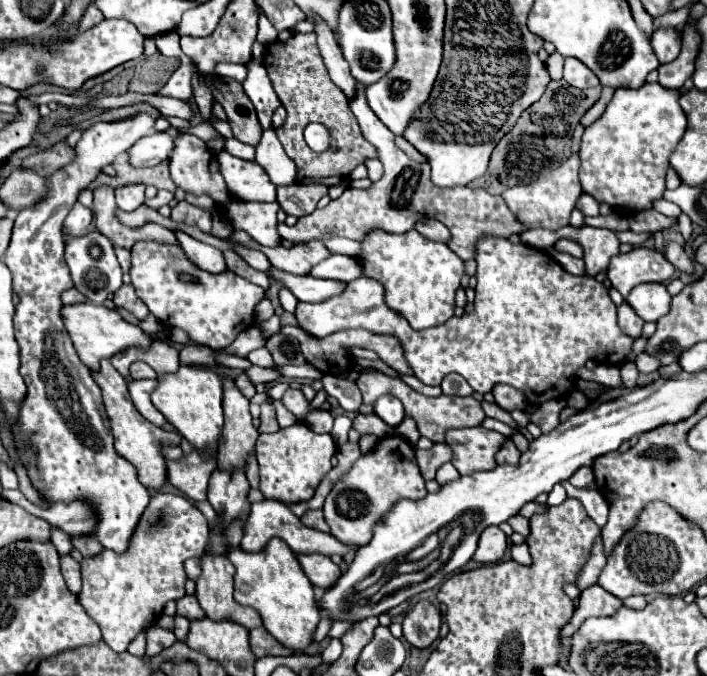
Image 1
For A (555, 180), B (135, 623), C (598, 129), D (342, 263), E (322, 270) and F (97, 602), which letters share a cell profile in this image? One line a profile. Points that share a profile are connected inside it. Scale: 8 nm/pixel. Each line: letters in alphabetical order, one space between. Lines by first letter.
A
B F
C
D E

